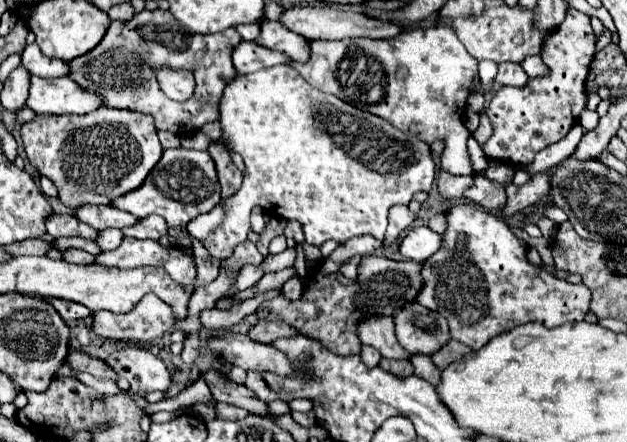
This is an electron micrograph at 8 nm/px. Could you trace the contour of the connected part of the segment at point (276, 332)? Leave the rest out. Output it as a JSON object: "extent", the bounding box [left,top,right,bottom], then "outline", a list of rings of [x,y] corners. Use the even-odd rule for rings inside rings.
{"extent":[247,321,297,343],"outline":[[[259,321],[257,325],[253,325],[247,331],[249,339],[257,341],[257,343],[271,343],[279,337],[289,337],[289,335],[297,335],[297,329],[293,329],[291,325],[285,325],[281,321]]]}

